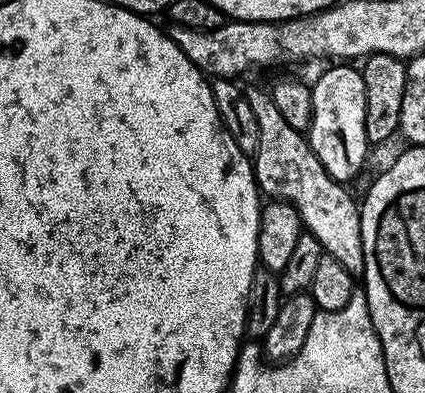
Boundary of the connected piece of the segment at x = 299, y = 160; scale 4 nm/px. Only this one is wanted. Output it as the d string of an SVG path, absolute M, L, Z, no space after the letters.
M249 87L246 98L252 104L256 125L260 127L260 144L252 156L254 181L267 199L291 202L298 210L305 233L320 240L323 251L330 254L349 274L365 275L364 244L362 243L362 212L359 203L349 194L347 187L338 182L320 164L311 148L307 135L292 128L276 108L269 93L260 87Z

